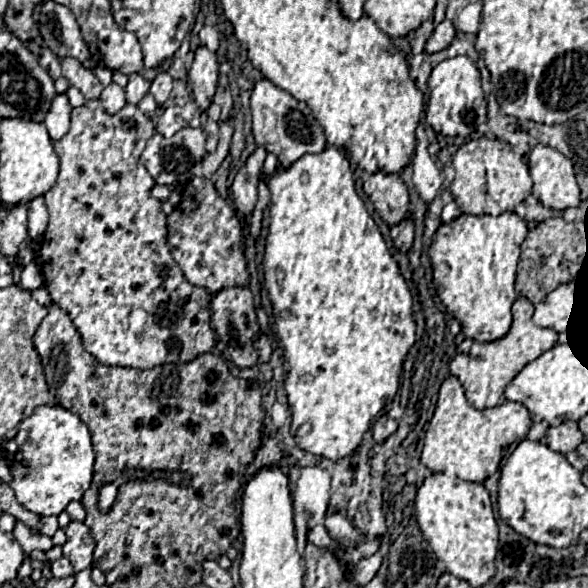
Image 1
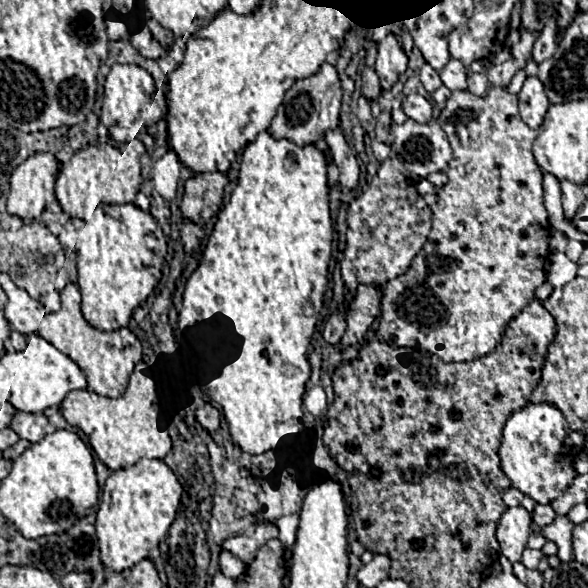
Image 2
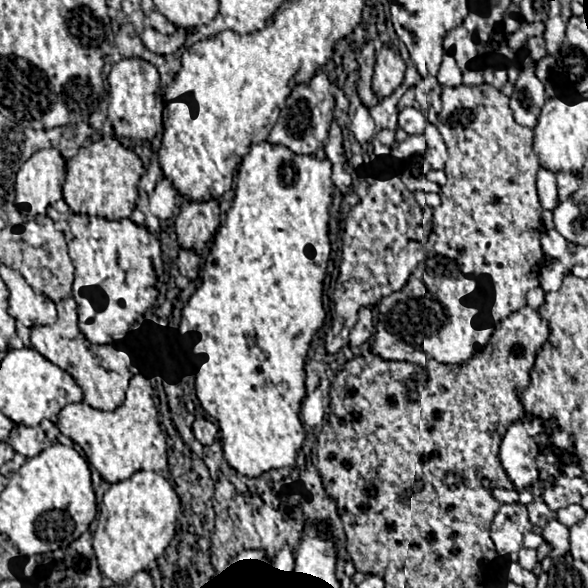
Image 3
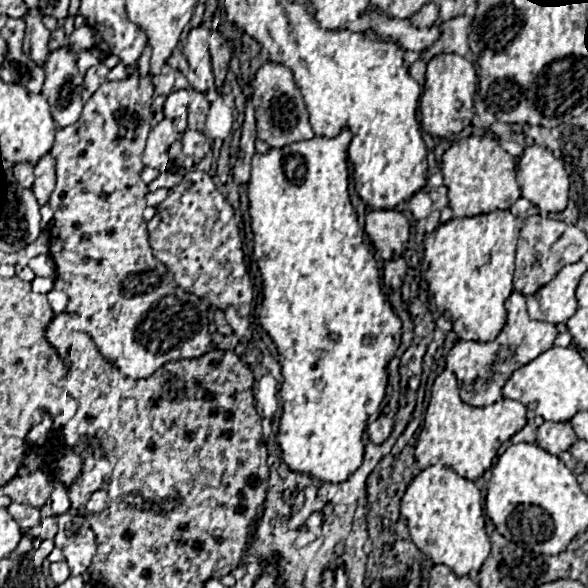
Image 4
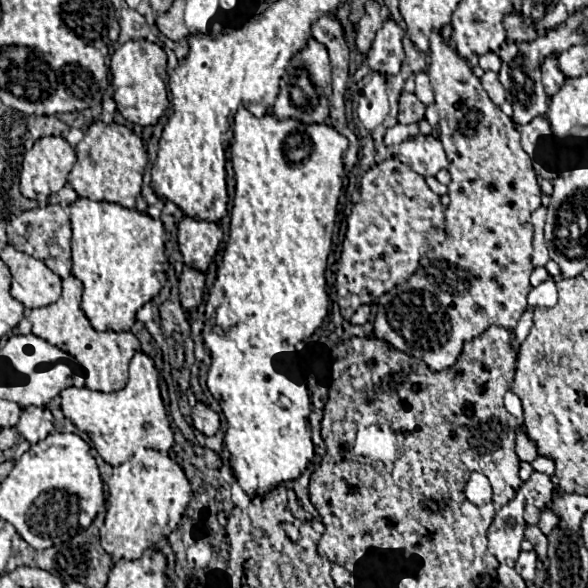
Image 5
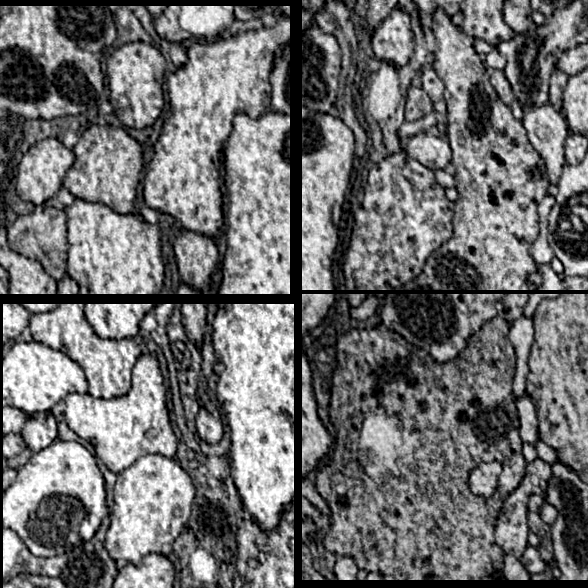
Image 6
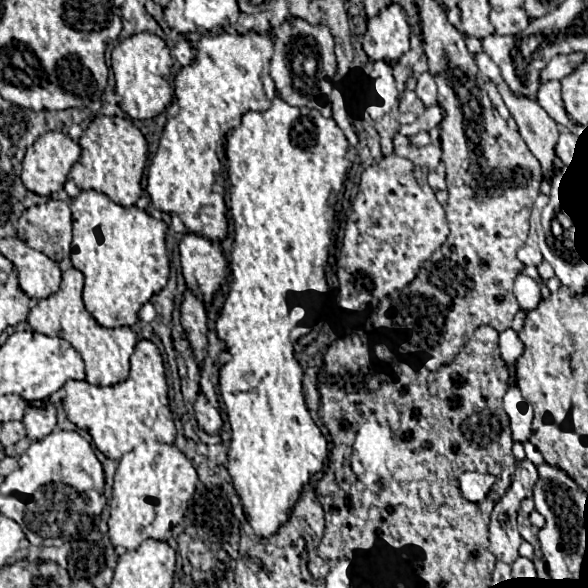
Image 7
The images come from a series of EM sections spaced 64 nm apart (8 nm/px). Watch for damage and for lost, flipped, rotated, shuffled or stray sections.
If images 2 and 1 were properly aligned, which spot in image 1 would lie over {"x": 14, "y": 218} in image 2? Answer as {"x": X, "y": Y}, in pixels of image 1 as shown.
{"x": 569, "y": 209}

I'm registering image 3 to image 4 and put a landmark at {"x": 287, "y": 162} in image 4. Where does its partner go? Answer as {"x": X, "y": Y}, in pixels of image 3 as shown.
{"x": 298, "y": 163}

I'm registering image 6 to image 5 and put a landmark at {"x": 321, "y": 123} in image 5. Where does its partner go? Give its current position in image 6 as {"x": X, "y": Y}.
{"x": 328, "y": 119}

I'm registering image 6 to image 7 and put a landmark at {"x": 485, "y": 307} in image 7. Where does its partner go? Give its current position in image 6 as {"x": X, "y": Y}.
{"x": 492, "y": 299}

